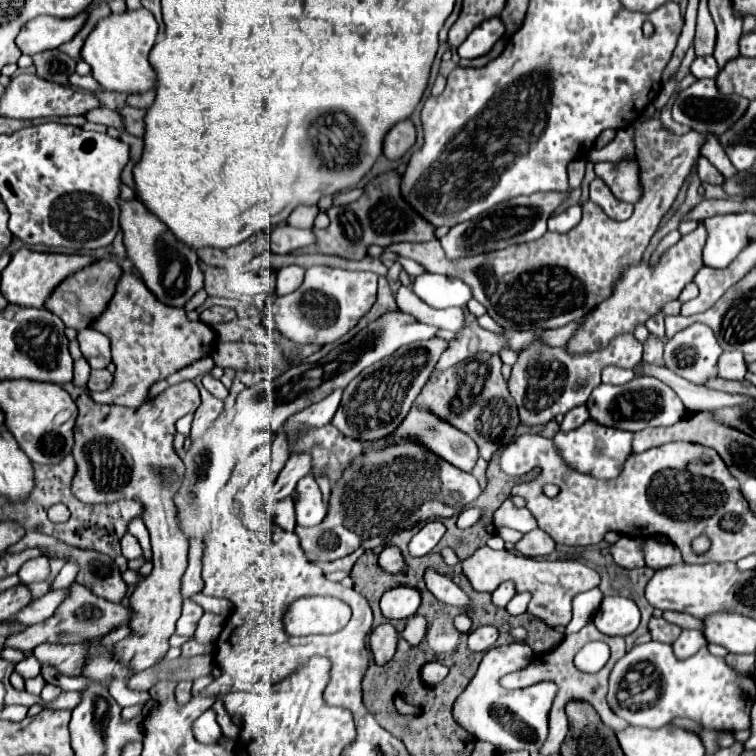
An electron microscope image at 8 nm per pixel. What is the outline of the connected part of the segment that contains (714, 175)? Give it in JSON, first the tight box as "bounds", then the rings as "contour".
{"bounds":[696,156,724,184],"contour":[[[703,156],[697,160],[696,171],[702,182],[708,182],[708,184],[722,184],[724,182],[724,176],[718,172],[718,168],[712,166]]]}

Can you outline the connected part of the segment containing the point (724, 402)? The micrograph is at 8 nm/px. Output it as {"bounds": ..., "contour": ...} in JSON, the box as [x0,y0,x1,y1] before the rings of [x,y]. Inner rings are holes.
{"bounds":[632,362,754,412],"contour":[[[640,362],[632,372],[636,376],[652,376],[652,378],[662,380],[672,390],[676,390],[676,394],[680,396],[680,400],[684,402],[684,406],[690,408],[690,410],[694,410],[694,412],[722,408],[722,406],[734,406],[734,404],[744,404],[744,402],[752,402],[754,400],[754,398],[748,398],[748,396],[736,396],[736,394],[716,392],[716,390],[710,390],[706,386],[692,386],[692,382],[680,380],[666,366],[656,366],[656,364]]]}

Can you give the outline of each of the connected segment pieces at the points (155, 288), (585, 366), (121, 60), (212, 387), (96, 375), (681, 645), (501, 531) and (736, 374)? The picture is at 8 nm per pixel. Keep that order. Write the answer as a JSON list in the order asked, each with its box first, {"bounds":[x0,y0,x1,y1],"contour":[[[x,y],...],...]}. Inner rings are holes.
[{"bounds":[118,198,204,308],"contour":[[[118,198],[118,204],[120,204],[120,226],[124,230],[124,244],[128,250],[128,258],[134,262],[146,288],[160,302],[172,308],[184,308],[184,302],[188,302],[204,286],[204,274],[198,268],[196,252],[178,242],[166,230],[166,226],[156,216],[152,216],[144,208],[144,204],[138,202],[136,198],[132,200]]]},{"bounds":[508,334,642,426],"contour":[[[620,334],[606,348],[586,354],[570,354],[566,346],[554,348],[536,340],[536,344],[528,344],[528,348],[520,350],[516,364],[512,366],[508,390],[518,404],[520,422],[528,426],[538,426],[554,420],[558,414],[566,414],[568,410],[584,404],[590,392],[600,384],[600,372],[604,366],[614,364],[630,370],[640,360],[642,344],[636,342],[632,334]]]},{"bounds":[80,10,158,94],"contour":[[[126,10],[122,14],[110,14],[98,20],[96,28],[84,40],[80,60],[92,68],[94,80],[104,90],[124,92],[124,94],[142,94],[156,86],[156,72],[148,62],[148,54],[156,42],[158,24],[150,10]]]},{"bounds":[202,374,228,400],"contour":[[[206,374],[206,376],[202,378],[202,384],[204,384],[204,388],[206,388],[212,396],[216,396],[216,398],[220,398],[220,400],[224,400],[224,398],[228,396],[228,390],[222,386],[222,382],[216,380],[216,378],[212,378],[210,374]]]},{"bounds":[88,370,112,392],"contour":[[[92,370],[90,380],[88,380],[88,390],[90,392],[100,392],[112,384],[112,374],[108,370]]]},{"bounds":[672,630,708,658],"contour":[[[682,630],[680,638],[672,644],[674,654],[678,658],[690,658],[694,656],[700,648],[704,648],[708,642],[700,630]]]},{"bounds":[498,528,520,550],"contour":[[[498,528],[498,536],[506,542],[506,550],[512,550],[514,542],[520,538],[520,532],[516,532],[512,528]]]},{"bounds":[718,350,746,380],"contour":[[[738,350],[724,352],[720,356],[720,372],[718,372],[718,376],[726,378],[726,380],[744,380],[744,376],[746,376],[744,356]]]}]

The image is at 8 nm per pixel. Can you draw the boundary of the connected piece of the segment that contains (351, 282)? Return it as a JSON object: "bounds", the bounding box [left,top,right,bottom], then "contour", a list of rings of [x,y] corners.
{"bounds":[274,266,378,346],"contour":[[[312,266],[306,270],[304,284],[286,296],[276,296],[274,320],[282,336],[296,344],[326,346],[350,332],[358,320],[370,312],[376,302],[378,274],[374,272],[348,272],[328,266]]]}

